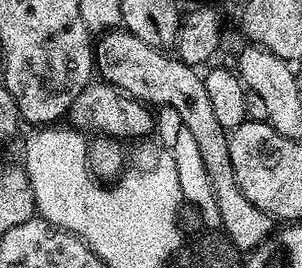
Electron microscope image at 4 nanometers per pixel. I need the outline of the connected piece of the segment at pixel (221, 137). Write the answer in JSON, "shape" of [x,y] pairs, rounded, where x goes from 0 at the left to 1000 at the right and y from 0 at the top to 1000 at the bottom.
{"shape":[[[387,104],[328,131],[311,172],[311,261],[341,302],[391,328],[421,366],[440,366],[503,403],[560,396],[583,410],[586,433],[609,451],[599,455],[606,481],[623,485],[642,522],[656,522],[656,560],[669,567],[669,604],[682,612],[695,694],[722,761],[728,843],[778,910],[785,937],[831,940],[907,869],[907,817],[868,791],[868,776],[828,761],[801,701],[788,701],[775,612],[762,612],[758,489],[722,463],[722,444],[695,403],[695,358],[682,347],[682,313],[659,257],[623,246],[566,198],[457,149],[457,134],[444,134],[427,112]]]}

